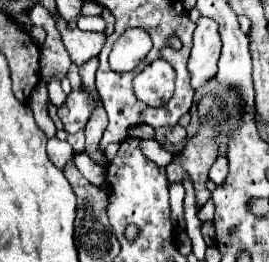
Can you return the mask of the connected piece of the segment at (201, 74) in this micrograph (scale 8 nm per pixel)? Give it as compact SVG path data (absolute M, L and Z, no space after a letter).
M201 16L197 20L195 36L193 36L193 50L189 58L189 72L191 72L191 86L193 90L201 88L211 76L218 71L222 42L218 25L213 18Z

